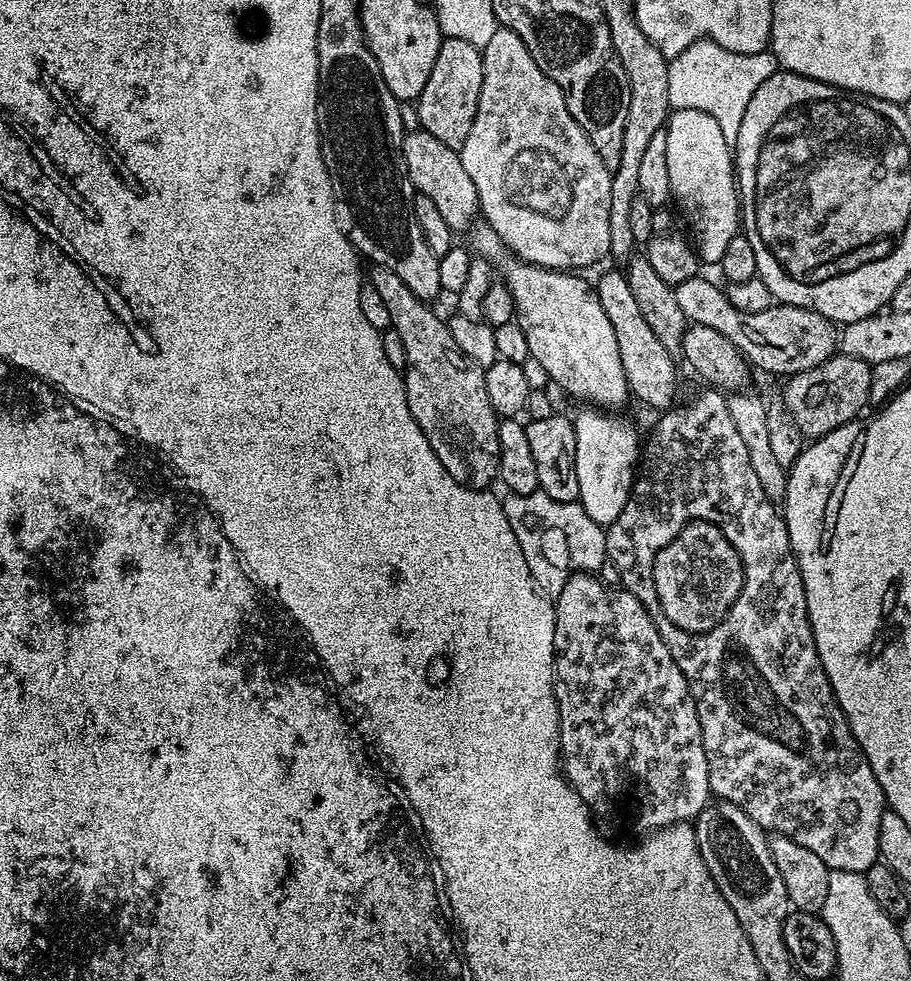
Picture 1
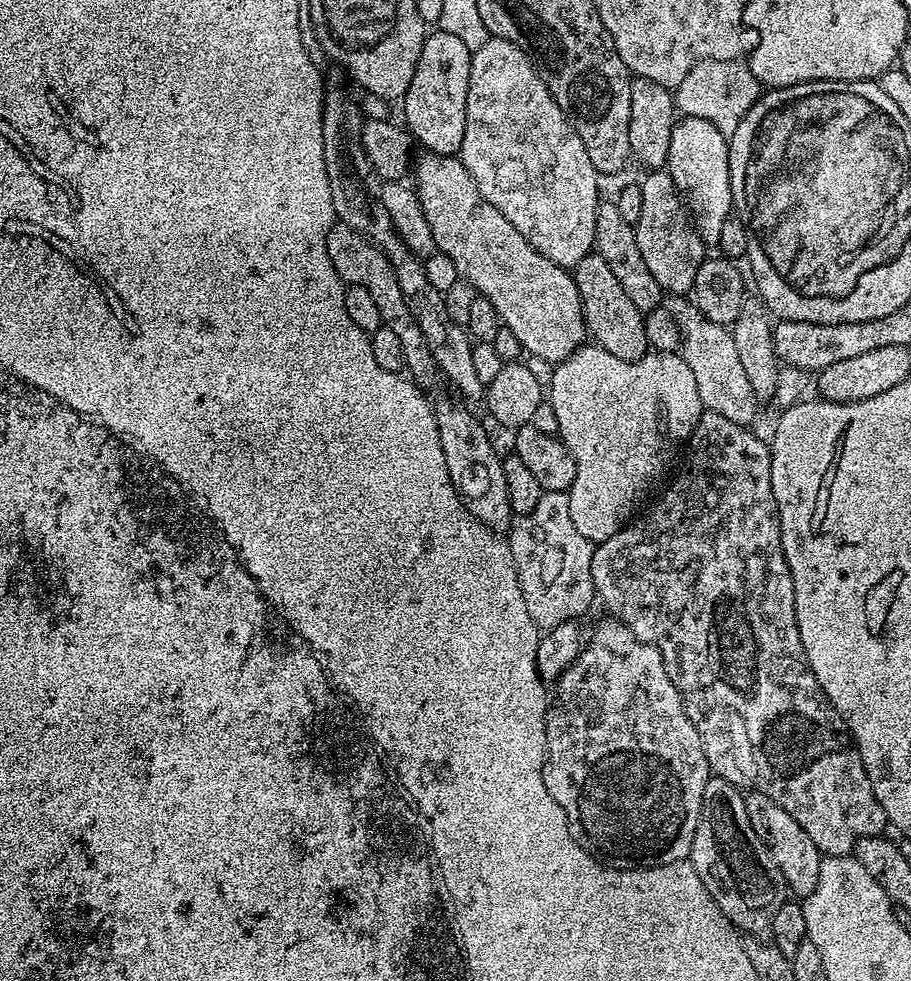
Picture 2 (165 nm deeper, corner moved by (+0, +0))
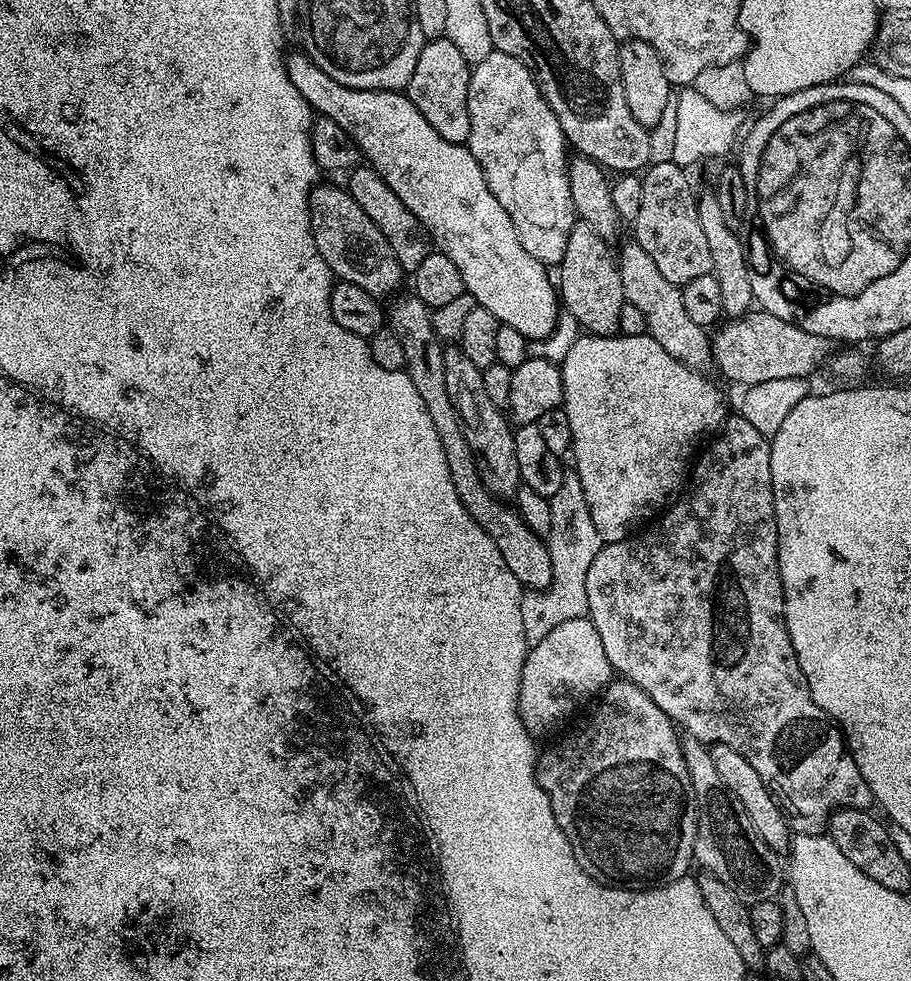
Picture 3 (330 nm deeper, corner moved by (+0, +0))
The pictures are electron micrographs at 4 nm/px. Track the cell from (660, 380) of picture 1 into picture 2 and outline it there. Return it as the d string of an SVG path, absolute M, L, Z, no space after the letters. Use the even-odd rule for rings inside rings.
M589 254L578 262L574 269L576 289L582 302L584 311L584 327L587 335L592 336L597 345L605 348L614 358L623 360L637 360L642 358L648 351L648 339L646 338L646 326L644 325L645 313L630 302L626 290L618 282L618 277L610 270L606 258L599 254Z

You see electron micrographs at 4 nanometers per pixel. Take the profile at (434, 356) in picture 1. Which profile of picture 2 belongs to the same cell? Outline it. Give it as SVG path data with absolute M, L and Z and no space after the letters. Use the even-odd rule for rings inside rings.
M335 223L326 238L326 254L330 254L330 262L334 262L334 270L345 285L363 286L378 305L378 314L382 314L383 327L394 330L402 342L402 350L406 350L406 372L421 389L428 387L438 377L436 362L430 354L430 346L426 346L426 338L422 330L418 330L418 322L410 310L408 300L402 294L402 286L398 284L396 268L386 258L386 254L376 244L371 244L358 230L342 223Z

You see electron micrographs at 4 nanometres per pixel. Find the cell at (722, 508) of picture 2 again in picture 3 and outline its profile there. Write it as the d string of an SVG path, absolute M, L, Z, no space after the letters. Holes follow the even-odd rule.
M732 414L725 420L719 435L707 447L699 453L698 459L691 469L690 483L687 485L686 491L659 519L649 523L643 530L627 536L625 540L604 544L600 547L594 562L590 562L590 570L586 574L587 617L594 622L598 635L602 638L602 647L606 649L606 658L610 658L613 673L619 674L631 684L646 690L649 698L683 731L685 728L691 739L699 740L705 746L714 744L734 746L734 750L738 750L738 754L742 754L742 758L746 758L746 762L750 762L750 766L754 766L754 770L758 770L758 778L762 778L762 782L776 799L776 804L784 811L789 829L796 834L818 836L827 829L828 819L839 808L867 809L873 803L872 791L870 786L866 786L866 778L862 778L862 774L858 774L858 766L848 752L839 724L831 720L822 710L822 706L818 706L814 702L806 678L798 666L798 658L794 654L790 634L786 630L784 591L778 566L774 494L770 478L772 445L769 437L758 434L758 430L754 430L754 426L750 426L750 422L746 422L744 416Z

